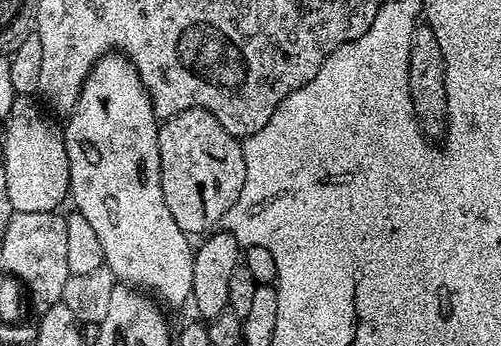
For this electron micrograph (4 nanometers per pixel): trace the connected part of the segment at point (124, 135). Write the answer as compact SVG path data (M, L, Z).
M120 53L104 55L85 78L79 101L66 123L69 124L64 124L63 134L69 162L68 198L77 206L74 207L76 214L87 217L91 229L95 229L103 244L105 266L111 269L113 278L134 289L152 293L162 304L170 303L173 307L188 304L193 293L191 273L195 247L189 244L192 243L190 236L175 225L175 217L171 217L171 209L167 209L163 197L157 148L159 120L135 64Z

